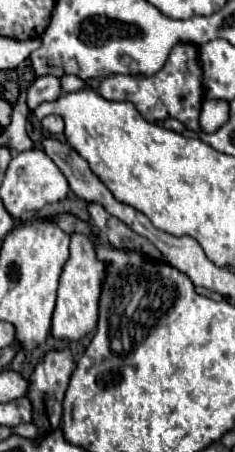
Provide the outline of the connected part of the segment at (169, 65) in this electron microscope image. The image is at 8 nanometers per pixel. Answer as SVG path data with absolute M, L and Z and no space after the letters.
M177 43L167 63L155 75L109 75L99 85L99 95L107 101L129 101L149 123L163 123L173 117L189 131L199 133L199 113L205 97L203 69L199 65L199 49L193 43Z

